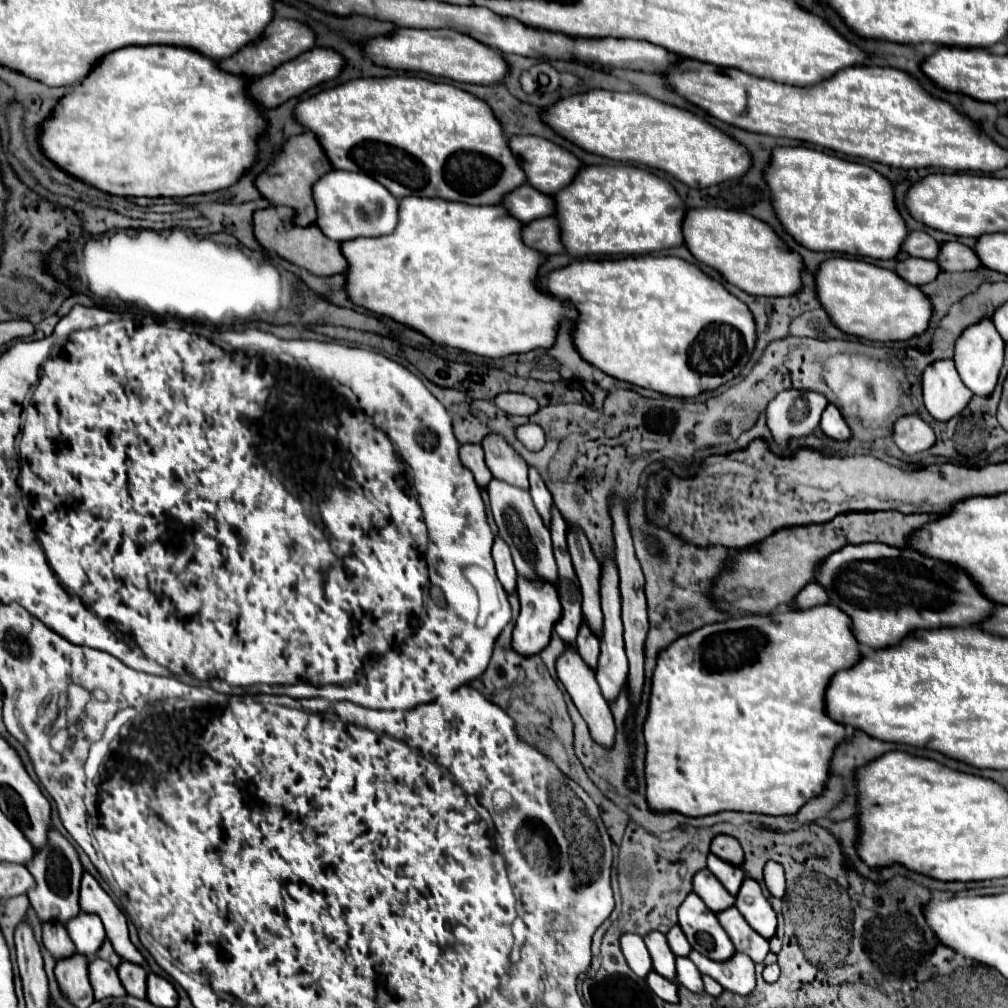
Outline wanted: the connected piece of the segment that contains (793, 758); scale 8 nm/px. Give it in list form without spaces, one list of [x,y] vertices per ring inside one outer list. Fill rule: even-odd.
[[[817,605],[811,609],[797,609],[785,613],[769,613],[769,615],[739,615],[729,617],[727,621],[705,625],[693,633],[687,633],[673,641],[667,649],[663,649],[657,657],[657,667],[653,671],[653,687],[649,701],[649,715],[643,727],[647,741],[647,801],[653,811],[679,811],[689,817],[711,815],[719,811],[751,811],[751,813],[767,813],[767,815],[795,815],[807,801],[819,797],[829,779],[831,759],[835,749],[849,739],[847,727],[833,721],[825,711],[825,691],[831,683],[833,675],[841,669],[849,669],[857,665],[861,659],[859,641],[851,629],[851,619],[837,605]]]

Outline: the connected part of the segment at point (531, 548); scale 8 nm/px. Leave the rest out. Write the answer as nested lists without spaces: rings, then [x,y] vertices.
[[[493,479],[487,485],[487,493],[489,493],[489,503],[491,503],[491,513],[499,527],[499,537],[511,549],[511,555],[513,555],[513,561],[517,567],[517,575],[527,581],[555,585],[557,565],[555,565],[555,557],[553,557],[553,549],[551,549],[551,535],[549,535],[549,529],[543,525],[533,501],[531,501],[529,491],[523,491],[505,481]]]

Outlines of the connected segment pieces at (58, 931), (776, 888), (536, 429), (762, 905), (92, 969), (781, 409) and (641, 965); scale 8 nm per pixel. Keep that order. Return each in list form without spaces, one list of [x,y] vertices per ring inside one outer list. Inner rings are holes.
[[[45,923],[43,925],[43,945],[57,961],[61,961],[63,957],[73,957],[73,953],[75,953],[75,945],[69,939],[63,923]]]
[[[767,861],[765,869],[763,869],[763,877],[765,877],[765,885],[767,885],[769,893],[773,897],[783,897],[783,893],[785,893],[785,875],[783,875],[781,863]]]
[[[527,423],[527,425],[519,425],[515,429],[517,439],[529,449],[529,451],[539,451],[545,445],[545,433],[539,425],[535,423]]]
[[[745,879],[737,897],[735,897],[735,907],[741,911],[745,921],[765,939],[771,939],[775,935],[777,919],[775,911],[767,903],[767,899],[761,893],[761,887],[753,879]]]
[[[91,959],[89,961],[89,981],[95,991],[95,999],[105,999],[105,997],[123,997],[125,989],[117,977],[115,967],[111,967],[103,959]]]
[[[785,391],[779,393],[767,407],[767,427],[773,441],[785,451],[791,439],[809,435],[821,419],[827,399],[813,391]]]
[[[623,933],[621,935],[621,951],[623,951],[625,961],[631,967],[631,971],[639,977],[647,977],[647,973],[653,969],[653,965],[651,965],[649,951],[643,943],[643,937],[639,937],[635,933]]]

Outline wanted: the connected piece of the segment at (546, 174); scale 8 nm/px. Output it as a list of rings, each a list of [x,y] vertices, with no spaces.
[[[513,135],[509,139],[509,145],[513,149],[515,155],[521,157],[521,165],[527,173],[527,181],[529,185],[533,185],[535,189],[547,193],[547,195],[553,195],[557,191],[561,191],[563,187],[567,187],[575,175],[579,173],[579,169],[583,167],[583,161],[579,161],[571,151],[567,151],[565,147],[549,141],[549,139],[543,139],[543,137],[533,137],[533,135],[527,135],[527,137],[519,137],[519,135]]]

